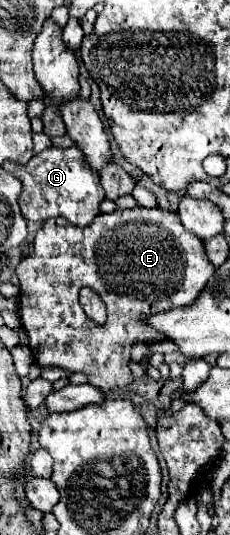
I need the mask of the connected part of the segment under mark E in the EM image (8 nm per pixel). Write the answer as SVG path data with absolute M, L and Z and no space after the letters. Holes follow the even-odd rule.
M134 207L126 211L114 211L108 215L98 215L88 227L74 227L70 221L56 217L48 219L42 229L36 233L32 243L32 253L26 255L18 267L16 275L22 287L22 305L18 315L22 327L30 335L30 349L40 367L62 367L70 371L80 371L88 375L88 383L108 391L116 387L126 387L132 383L132 373L128 367L130 349L136 341L152 343L160 341L156 329L142 323L144 317L162 313L174 307L190 305L198 299L208 279L214 275L214 265L206 259L204 243L186 231L176 213L164 211L160 207ZM82 287L94 289L108 309L106 325L98 327L92 319L86 317L78 301L78 291Z

